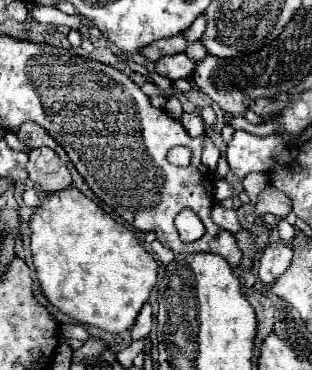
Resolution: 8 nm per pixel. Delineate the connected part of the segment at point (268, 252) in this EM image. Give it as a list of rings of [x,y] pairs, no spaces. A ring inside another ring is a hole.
[[[270,243],[262,255],[260,255],[260,267],[258,267],[258,279],[262,285],[272,285],[290,265],[292,261],[292,249],[284,243]]]

